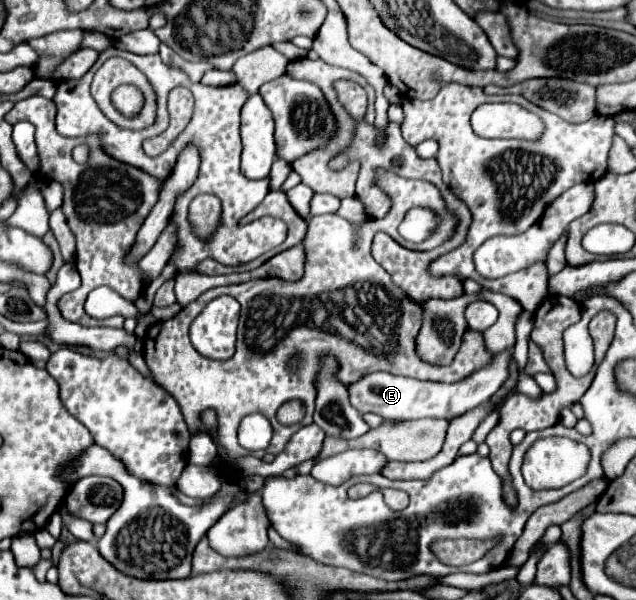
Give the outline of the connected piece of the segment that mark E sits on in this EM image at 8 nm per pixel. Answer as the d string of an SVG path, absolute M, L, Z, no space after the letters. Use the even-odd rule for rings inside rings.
M511 351L499 353L491 365L475 371L471 377L459 383L437 383L437 381L421 381L421 379L411 379L391 373L369 373L367 377L347 385L349 399L351 405L361 415L377 413L383 419L421 419L421 417L453 419L485 403L503 385L503 381L509 377L507 371L509 359L511 359Z

